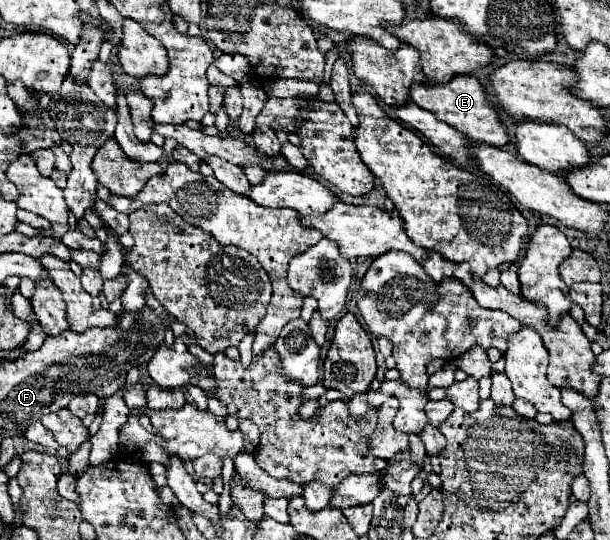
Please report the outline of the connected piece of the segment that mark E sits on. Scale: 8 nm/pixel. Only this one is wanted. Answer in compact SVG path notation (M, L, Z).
M454 76L446 84L436 84L436 82L414 82L410 88L410 98L416 102L420 108L434 112L434 116L446 124L450 124L454 130L462 132L474 142L484 142L490 146L504 146L508 144L508 132L500 122L498 108L496 104L486 96L484 86L474 78L474 76Z

